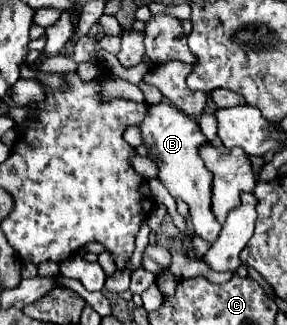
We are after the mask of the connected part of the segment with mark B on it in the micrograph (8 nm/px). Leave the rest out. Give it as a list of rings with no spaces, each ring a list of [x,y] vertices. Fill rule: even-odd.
[[[157,103],[147,107],[147,115],[139,125],[143,145],[149,149],[149,159],[153,159],[159,167],[157,179],[165,185],[165,189],[173,195],[173,199],[181,199],[191,209],[191,223],[195,227],[195,233],[201,235],[205,241],[213,243],[221,231],[219,221],[215,219],[211,211],[211,183],[213,173],[207,171],[199,157],[199,149],[209,143],[205,135],[201,133],[195,119],[181,113],[177,107],[169,103]]]

